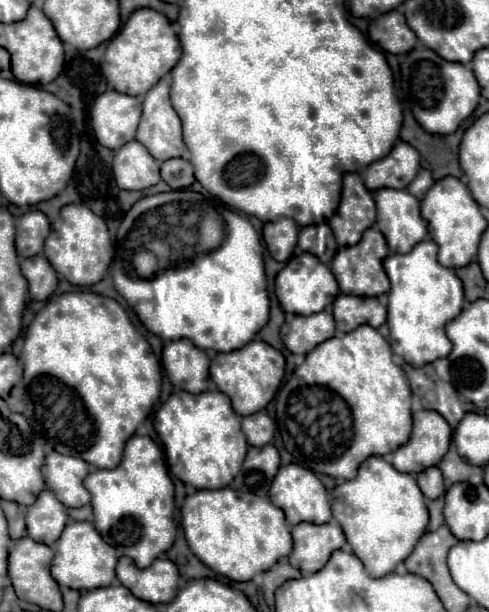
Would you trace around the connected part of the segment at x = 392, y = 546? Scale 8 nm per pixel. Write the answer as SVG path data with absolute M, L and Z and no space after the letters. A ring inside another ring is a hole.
M377 455L361 463L355 479L333 489L331 507L333 519L343 527L353 553L363 561L371 577L393 573L393 569L413 551L429 523L425 495L421 493L415 475L397 471Z

